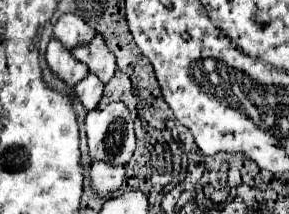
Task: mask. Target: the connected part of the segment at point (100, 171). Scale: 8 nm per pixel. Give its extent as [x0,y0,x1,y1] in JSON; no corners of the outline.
[89,162,125,198]

